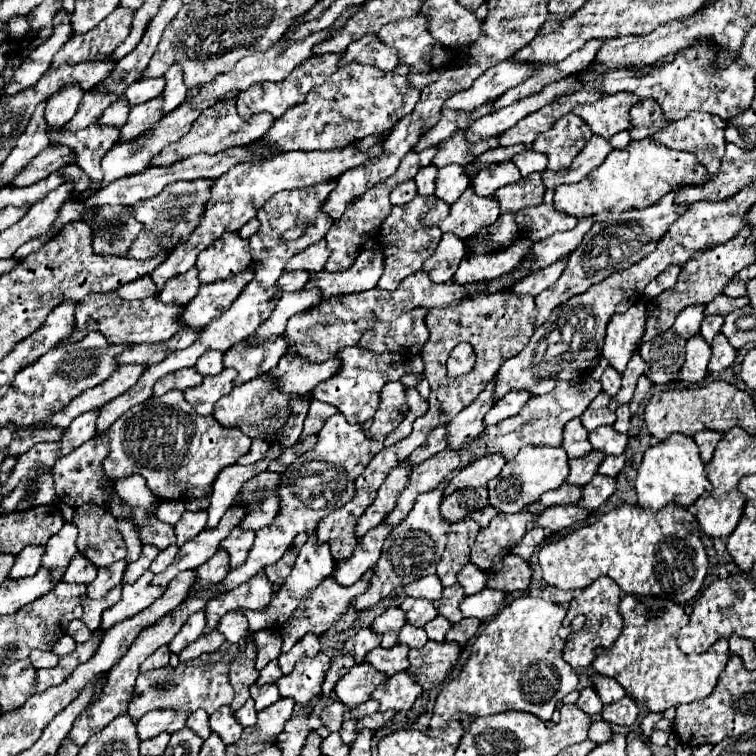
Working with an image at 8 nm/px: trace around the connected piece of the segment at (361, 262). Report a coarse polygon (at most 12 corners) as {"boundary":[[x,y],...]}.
{"boundary":[[368,240],[344,272],[318,272],[322,296],[374,288],[384,252]]}

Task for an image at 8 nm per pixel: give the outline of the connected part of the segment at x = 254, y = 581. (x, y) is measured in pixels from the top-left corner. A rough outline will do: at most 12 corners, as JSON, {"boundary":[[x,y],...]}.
{"boundary":[[260,570],[238,588],[206,604],[206,632],[238,608],[270,602],[272,584]]}

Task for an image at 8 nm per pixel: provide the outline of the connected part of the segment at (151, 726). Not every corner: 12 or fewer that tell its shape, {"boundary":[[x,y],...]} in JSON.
{"boundary":[[148,712],[136,722],[138,738],[174,734],[188,714]]}

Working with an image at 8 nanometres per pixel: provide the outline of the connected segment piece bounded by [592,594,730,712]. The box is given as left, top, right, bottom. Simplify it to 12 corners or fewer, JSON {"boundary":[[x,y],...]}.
{"boundary":[[620,600],[622,634],[598,674],[650,712],[712,694],[728,638],[686,654],[680,604]]}

